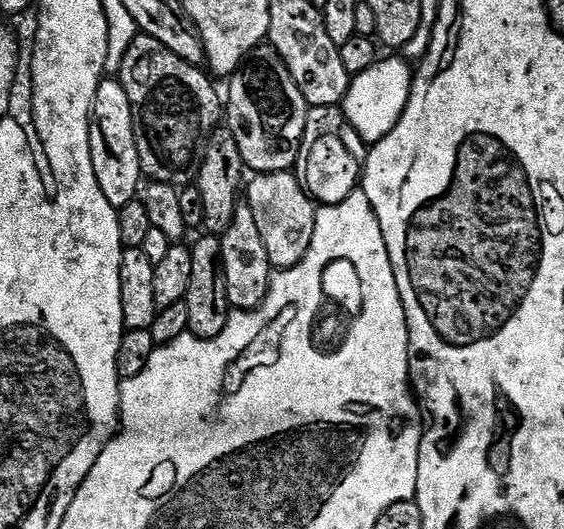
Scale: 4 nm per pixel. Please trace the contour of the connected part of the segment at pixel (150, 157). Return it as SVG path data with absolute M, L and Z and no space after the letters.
M140 32L133 44L129 44L129 52L125 52L117 80L125 88L125 96L129 96L133 106L133 128L143 178L176 188L198 183L207 142L211 133L220 129L221 119L225 114L220 91L219 94L215 91L216 83L209 77L208 71L181 60L181 56L169 52L169 48L161 44L161 40L153 40L153 36Z

